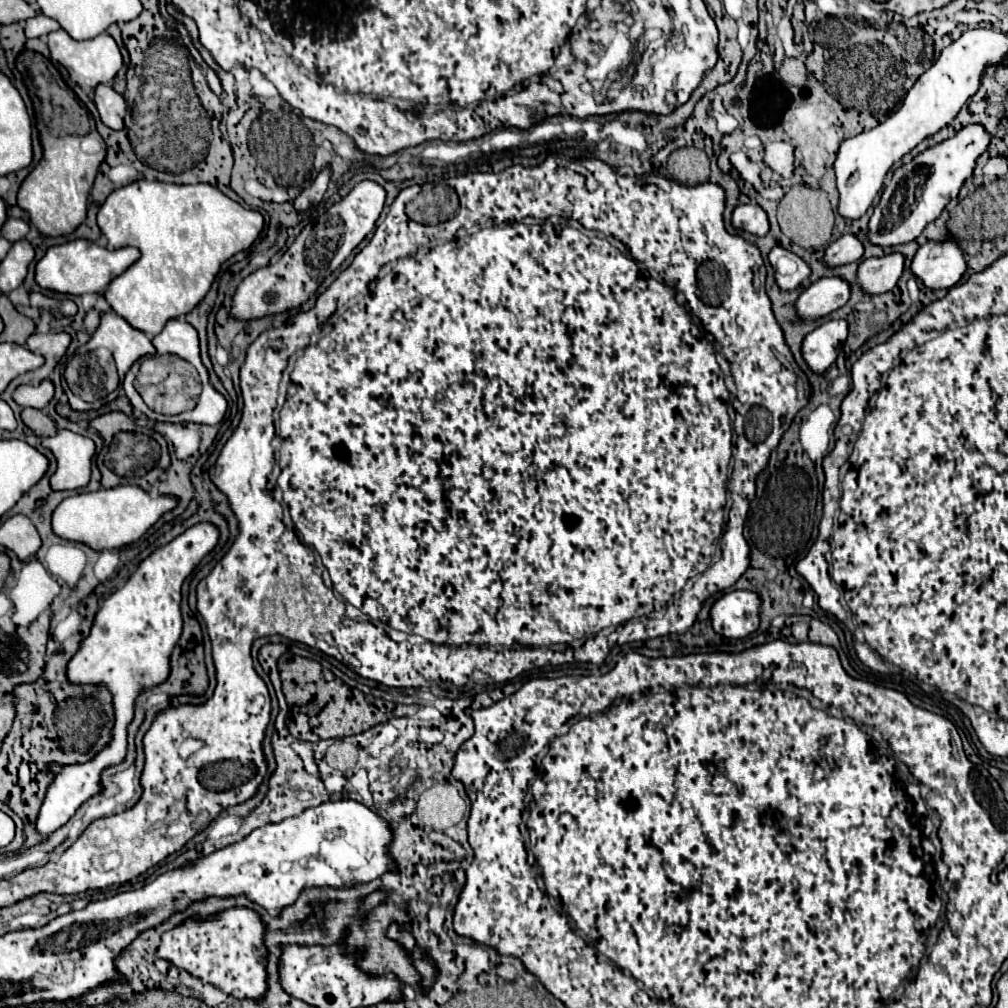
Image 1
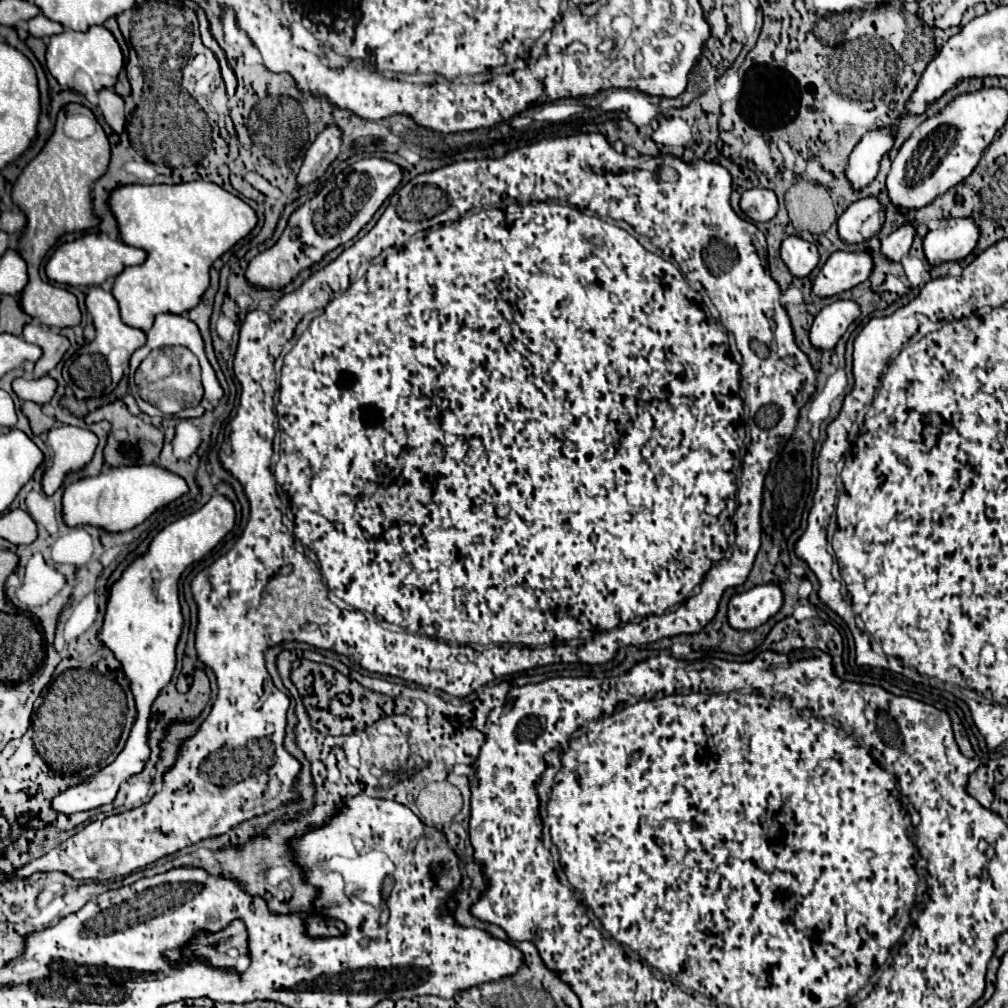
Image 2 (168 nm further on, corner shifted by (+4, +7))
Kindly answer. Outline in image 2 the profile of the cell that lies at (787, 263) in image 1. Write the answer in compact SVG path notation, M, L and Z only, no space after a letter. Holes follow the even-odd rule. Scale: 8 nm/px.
M788 236L782 242L780 254L782 254L782 260L786 262L788 270L798 278L808 276L816 268L818 260L820 260L816 244L806 242L800 236Z

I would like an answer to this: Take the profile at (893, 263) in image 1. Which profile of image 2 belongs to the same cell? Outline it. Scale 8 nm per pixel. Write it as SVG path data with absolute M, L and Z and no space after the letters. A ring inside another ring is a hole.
M908 222L908 224L900 226L888 238L882 240L882 254L886 254L894 262L902 260L902 256L908 254L914 236L916 236L916 224L914 222Z

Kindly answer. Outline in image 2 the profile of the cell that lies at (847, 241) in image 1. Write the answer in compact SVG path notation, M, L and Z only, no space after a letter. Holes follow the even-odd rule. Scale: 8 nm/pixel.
M866 196L852 202L838 218L838 234L848 244L864 242L876 236L886 220L884 206L876 196Z

